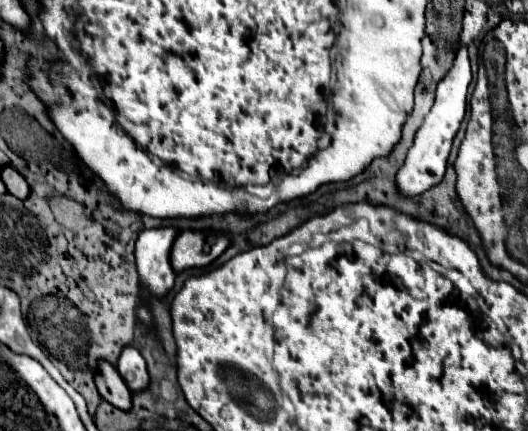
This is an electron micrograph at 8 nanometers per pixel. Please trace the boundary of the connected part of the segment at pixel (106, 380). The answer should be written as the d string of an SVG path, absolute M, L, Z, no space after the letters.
M100 361L100 363L102 365L100 365L100 373L96 375L96 387L98 387L102 399L112 403L120 411L130 411L132 393L128 391L128 387L122 381L120 373L110 363L106 363L106 361Z

